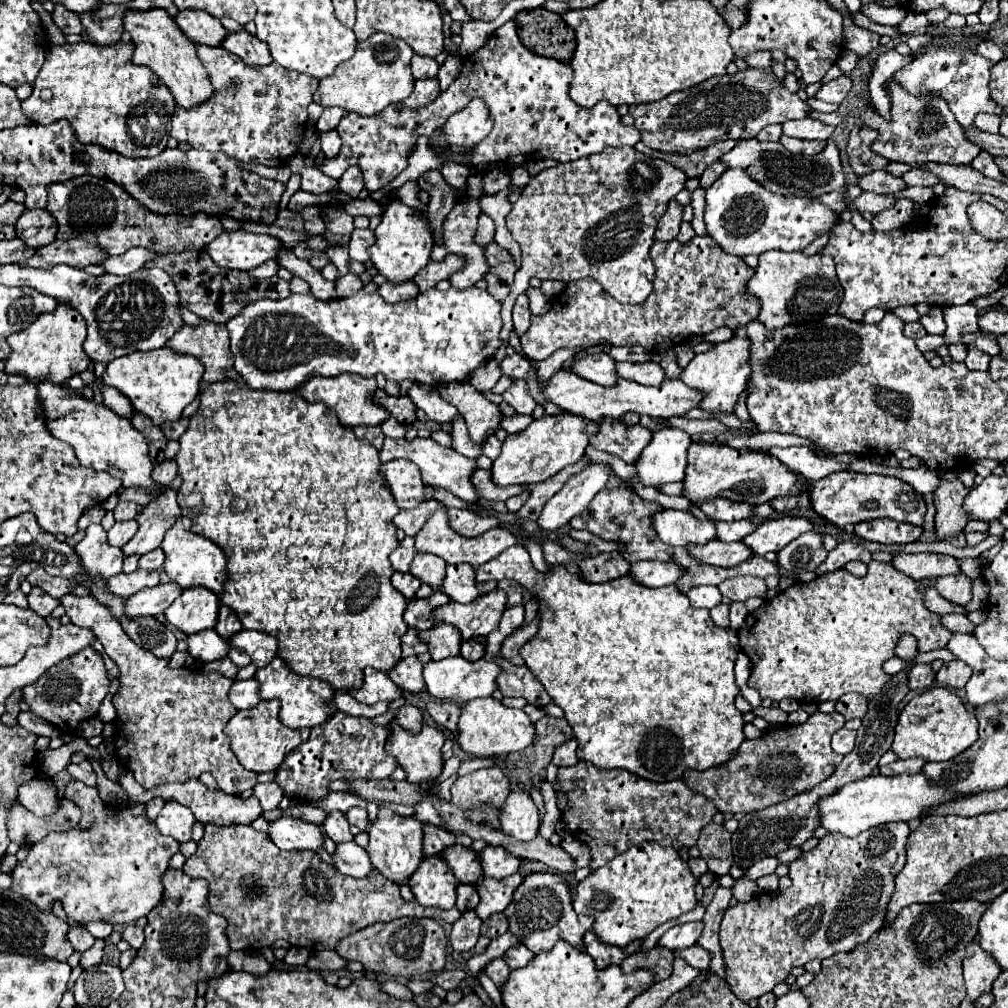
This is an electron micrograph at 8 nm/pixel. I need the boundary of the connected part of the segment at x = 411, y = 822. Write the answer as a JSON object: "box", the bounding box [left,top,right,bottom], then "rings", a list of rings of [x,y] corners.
{"box":[366,808,424,882],"rings":[[[380,808],[376,820],[370,826],[370,842],[366,846],[374,868],[392,882],[406,882],[422,862],[422,828],[424,824],[416,818],[406,818],[390,808]]]}

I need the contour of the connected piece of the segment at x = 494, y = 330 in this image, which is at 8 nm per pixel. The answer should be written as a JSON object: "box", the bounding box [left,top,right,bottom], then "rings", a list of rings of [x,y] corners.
{"box":[226,286,502,392],"rings":[[[476,286],[466,288],[466,290],[456,290],[450,288],[446,292],[440,292],[436,288],[418,294],[412,300],[404,300],[404,302],[396,302],[396,304],[388,304],[382,300],[380,294],[366,294],[366,292],[356,292],[348,298],[334,298],[328,302],[322,302],[318,298],[314,298],[312,294],[290,294],[284,300],[256,300],[256,304],[248,304],[248,308],[244,308],[244,312],[240,312],[240,316],[234,316],[232,320],[228,320],[226,328],[230,332],[230,350],[234,354],[234,370],[244,378],[244,382],[250,388],[266,388],[266,390],[284,390],[284,392],[292,392],[296,388],[300,388],[300,384],[306,384],[310,378],[314,376],[340,376],[340,374],[360,374],[364,378],[370,378],[374,374],[384,374],[386,380],[394,380],[394,382],[402,382],[402,380],[414,380],[414,382],[422,382],[422,384],[430,384],[430,386],[442,386],[448,382],[462,382],[466,380],[472,370],[476,370],[484,360],[492,358],[498,348],[500,348],[500,328],[502,328],[502,318],[500,318],[500,308],[502,304],[498,300],[494,300],[486,290],[480,290]]]}

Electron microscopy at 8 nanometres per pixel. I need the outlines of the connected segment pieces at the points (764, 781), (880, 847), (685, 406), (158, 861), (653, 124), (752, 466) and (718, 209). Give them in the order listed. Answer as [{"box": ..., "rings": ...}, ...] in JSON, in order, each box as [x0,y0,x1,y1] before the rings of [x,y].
[{"box":[684,712,844,814],"rings":[[[814,712],[804,724],[766,730],[758,740],[742,742],[738,756],[728,764],[704,772],[688,770],[684,774],[684,782],[690,790],[696,790],[710,798],[724,814],[764,810],[800,792],[808,792],[808,788],[814,788],[816,784],[820,784],[820,780],[826,780],[836,770],[842,756],[832,752],[830,738],[844,726],[844,722],[844,716],[838,712]]]},{"box":[720,822,910,1000],"rings":[[[906,822],[882,824],[858,834],[856,838],[828,834],[810,852],[804,852],[790,864],[792,886],[774,894],[760,894],[750,902],[736,904],[724,912],[720,924],[720,948],[726,964],[730,990],[742,1000],[754,1000],[784,982],[794,966],[818,958],[824,960],[836,952],[852,952],[884,926],[884,912],[894,892],[894,878],[906,864],[906,840],[910,828]]]},{"box":[502,354,700,422],"rings":[[[518,354],[506,356],[502,360],[502,372],[506,376],[510,376],[512,380],[518,378],[526,378],[528,386],[530,386],[530,394],[532,398],[542,404],[544,400],[552,400],[554,404],[558,404],[562,410],[572,412],[576,416],[584,416],[588,420],[600,422],[604,418],[614,418],[620,420],[626,412],[636,412],[640,416],[652,416],[652,418],[670,418],[670,416],[682,416],[692,408],[700,406],[700,392],[696,392],[696,388],[688,388],[680,378],[664,378],[664,382],[658,386],[642,386],[642,384],[634,384],[630,380],[618,380],[614,386],[600,386],[600,384],[592,384],[588,380],[580,380],[580,376],[568,372],[568,370],[560,370],[558,374],[554,374],[548,382],[548,386],[540,388],[536,374],[530,372],[530,362]]]},{"box":[12,780,178,924],"rings":[[[72,780],[64,794],[74,804],[80,804],[82,812],[92,812],[96,816],[96,824],[90,830],[68,830],[68,832],[52,832],[42,842],[30,846],[30,854],[24,862],[18,862],[12,872],[12,890],[26,896],[40,910],[50,912],[54,902],[62,902],[66,916],[80,924],[90,920],[104,920],[108,924],[130,924],[140,916],[146,916],[162,898],[164,886],[162,876],[168,870],[168,860],[178,852],[178,842],[172,836],[164,836],[158,828],[146,822],[144,816],[132,816],[130,808],[106,806],[96,788],[90,788],[78,780]]]},{"box":[630,68,810,154],"rings":[[[760,68],[738,70],[734,76],[714,76],[694,88],[672,92],[664,100],[630,106],[642,142],[650,148],[672,154],[692,154],[730,138],[756,138],[764,126],[806,118],[808,112],[810,108],[798,94],[790,92],[774,72]]]},{"box":[684,444,810,504],"rings":[[[692,444],[688,448],[688,466],[684,478],[684,496],[690,502],[698,502],[704,498],[730,498],[746,504],[764,504],[778,496],[804,494],[810,488],[810,480],[800,472],[788,468],[776,456],[768,452],[756,450],[736,450],[730,446],[710,446],[710,444]]]},{"box":[704,168,838,258],"rings":[[[728,168],[706,190],[704,220],[708,236],[714,238],[724,252],[744,258],[748,254],[760,256],[768,250],[802,252],[808,244],[812,244],[812,240],[828,234],[836,226],[838,214],[816,198],[780,196],[768,192],[742,168]]]}]

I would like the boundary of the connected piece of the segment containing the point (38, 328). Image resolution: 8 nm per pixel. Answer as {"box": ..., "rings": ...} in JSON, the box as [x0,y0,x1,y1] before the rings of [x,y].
{"box":[6,302,90,384],"rings":[[[58,302],[56,310],[36,318],[26,330],[8,336],[8,346],[12,354],[6,358],[6,374],[20,374],[30,382],[52,380],[54,384],[64,384],[72,376],[84,372],[90,364],[82,344],[86,340],[86,322],[70,304]]]}

